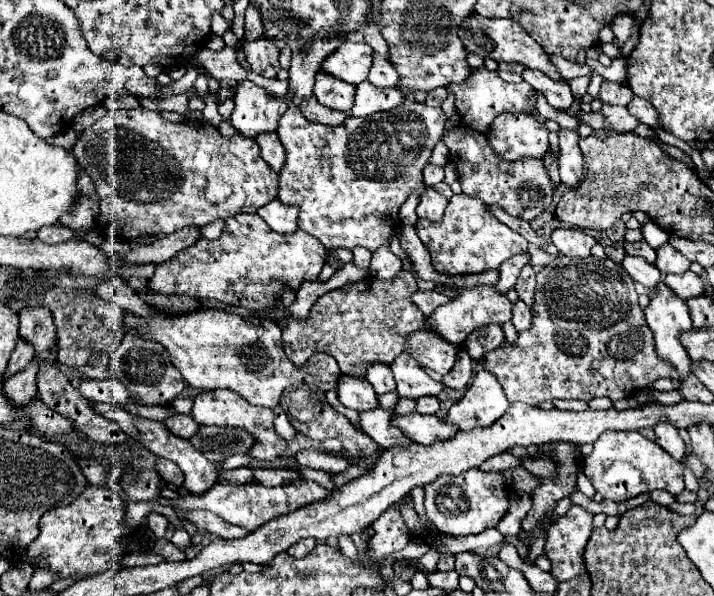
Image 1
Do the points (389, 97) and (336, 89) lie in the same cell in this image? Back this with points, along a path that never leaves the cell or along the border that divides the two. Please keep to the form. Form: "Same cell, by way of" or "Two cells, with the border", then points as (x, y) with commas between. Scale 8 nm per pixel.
Two cells, with the border (349, 113), (353, 106), (356, 86)

